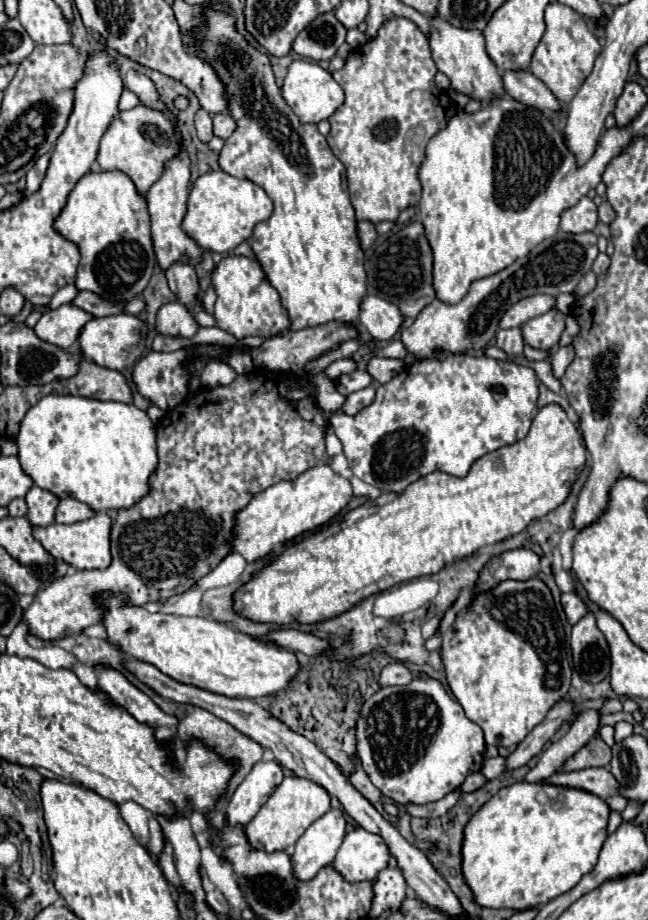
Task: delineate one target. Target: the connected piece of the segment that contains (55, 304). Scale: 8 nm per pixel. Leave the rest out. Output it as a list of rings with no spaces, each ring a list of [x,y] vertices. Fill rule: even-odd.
[[[74,284],[66,285],[59,289],[52,297],[49,308],[56,309],[63,304],[71,302],[77,296],[78,292],[79,290],[74,286]]]

